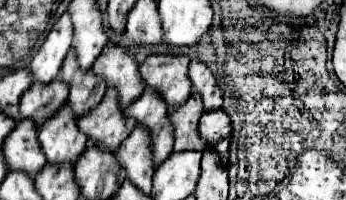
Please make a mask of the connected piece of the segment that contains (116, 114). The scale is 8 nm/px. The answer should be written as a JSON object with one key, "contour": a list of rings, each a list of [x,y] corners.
{"contour":[[[105,91],[105,97],[93,113],[79,117],[79,127],[87,133],[91,145],[99,145],[105,151],[117,151],[121,141],[135,129],[133,117],[125,117],[125,109],[117,109],[117,93]]]}

